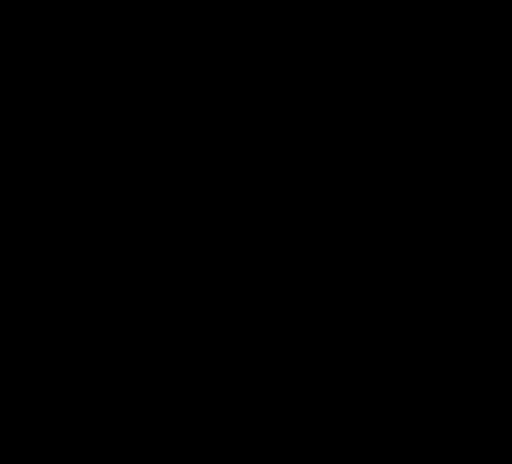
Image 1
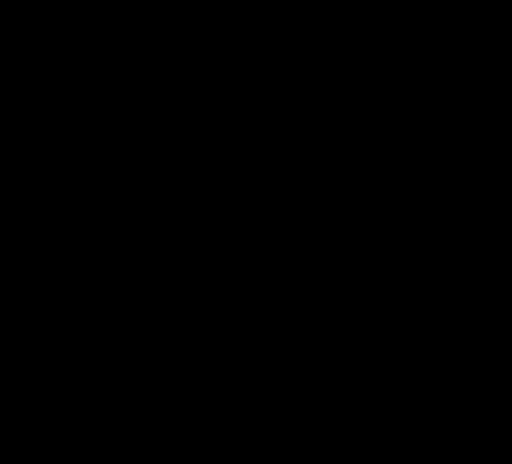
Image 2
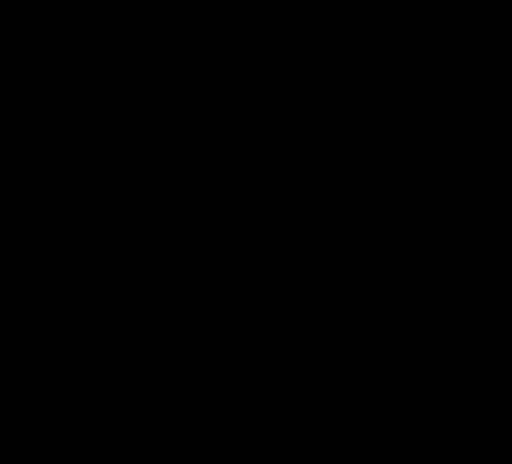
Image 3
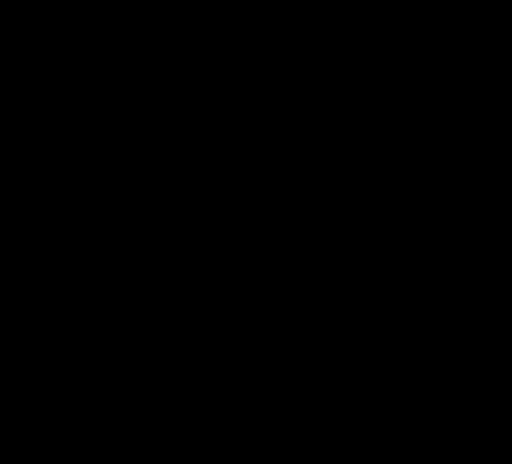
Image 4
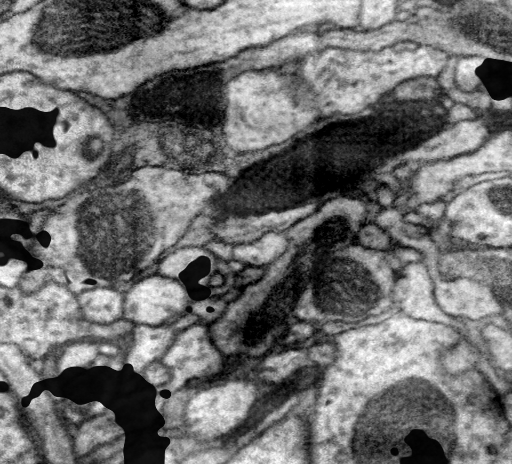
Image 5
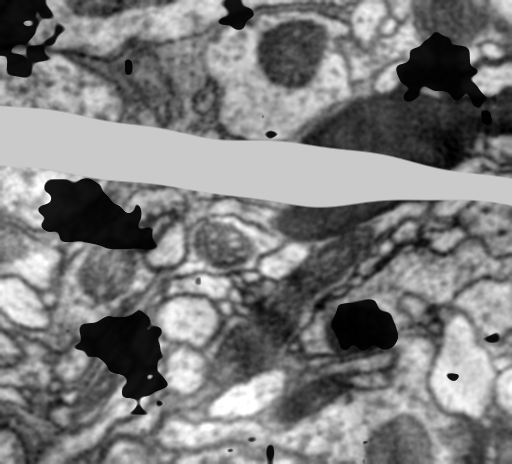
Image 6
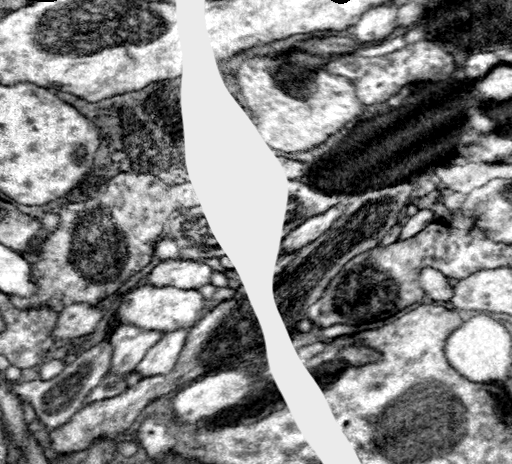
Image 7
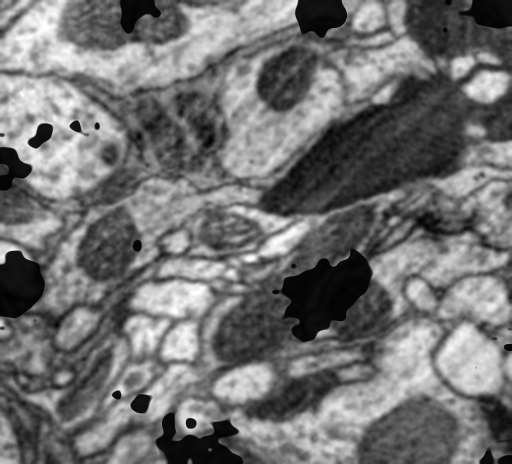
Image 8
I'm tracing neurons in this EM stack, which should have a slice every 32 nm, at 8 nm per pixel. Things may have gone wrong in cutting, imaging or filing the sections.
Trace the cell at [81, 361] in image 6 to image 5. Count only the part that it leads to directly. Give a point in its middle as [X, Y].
[103, 306]

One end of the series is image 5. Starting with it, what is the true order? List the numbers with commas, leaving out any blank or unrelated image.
5, 7, 8, 6

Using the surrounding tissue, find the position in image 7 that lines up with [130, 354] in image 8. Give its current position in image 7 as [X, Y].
[113, 360]

